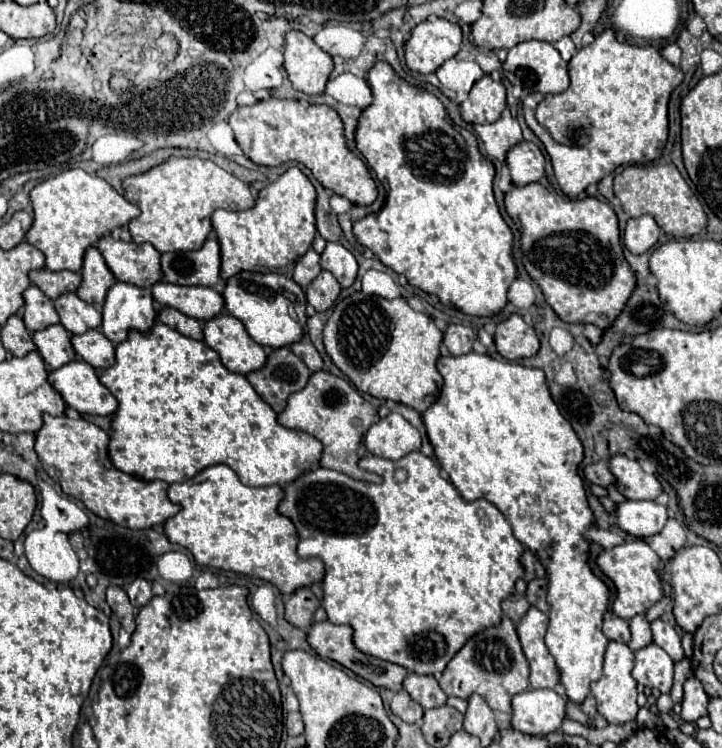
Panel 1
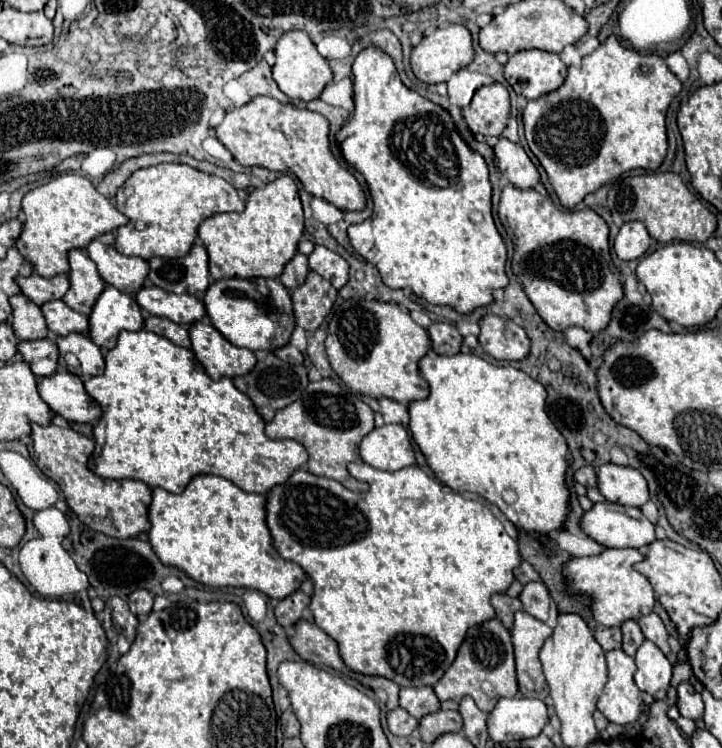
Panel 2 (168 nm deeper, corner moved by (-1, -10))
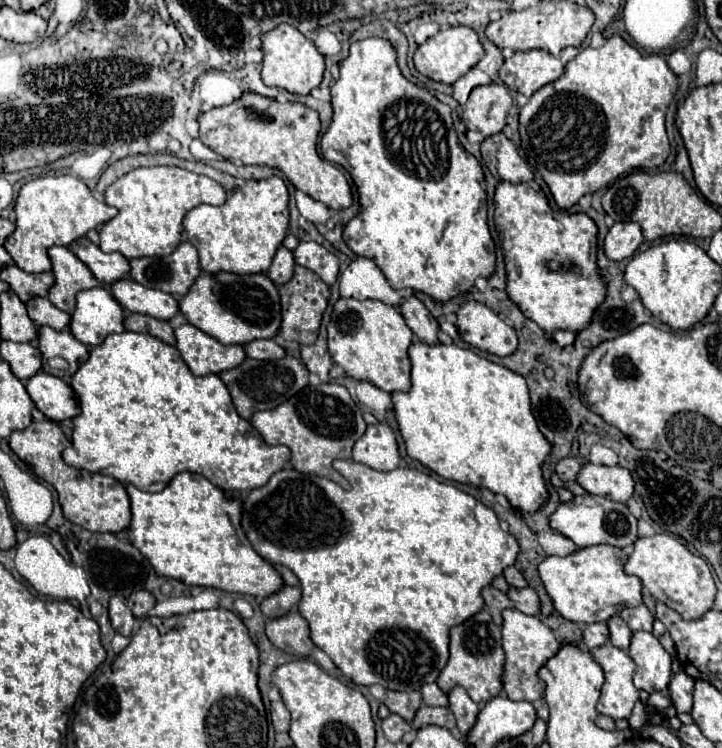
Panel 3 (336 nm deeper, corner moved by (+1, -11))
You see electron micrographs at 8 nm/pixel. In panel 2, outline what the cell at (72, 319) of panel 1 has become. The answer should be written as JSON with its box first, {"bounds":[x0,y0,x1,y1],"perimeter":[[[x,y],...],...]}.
{"bounds":[41,299,87,335],"perimeter":[[[55,299],[41,305],[41,313],[45,315],[47,329],[57,335],[69,333],[87,333],[87,317],[69,309],[63,301]]]}

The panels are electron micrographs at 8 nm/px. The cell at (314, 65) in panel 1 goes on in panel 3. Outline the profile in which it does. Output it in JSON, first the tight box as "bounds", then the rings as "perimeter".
{"bounds":[263,24,325,96],"perimeter":[[[279,24],[275,30],[267,32],[263,36],[263,82],[267,86],[277,86],[283,88],[291,94],[299,94],[299,96],[307,96],[313,88],[317,88],[323,80],[323,72],[325,72],[325,62],[323,56],[317,52],[315,44],[311,40],[307,40],[297,28],[293,28],[291,24]]]}

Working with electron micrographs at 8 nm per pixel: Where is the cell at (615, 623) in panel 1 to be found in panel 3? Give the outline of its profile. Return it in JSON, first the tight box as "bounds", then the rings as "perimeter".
{"bounds":[583,622,609,650],"perimeter":[[[595,622],[595,624],[587,624],[583,630],[583,642],[589,650],[595,650],[603,644],[607,644],[609,640],[609,628],[605,622]]]}

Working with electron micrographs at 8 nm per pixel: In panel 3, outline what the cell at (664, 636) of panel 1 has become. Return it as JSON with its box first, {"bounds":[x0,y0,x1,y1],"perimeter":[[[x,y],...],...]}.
{"bounds":[619,606,653,632],"perimeter":[[[637,606],[637,608],[623,608],[619,614],[633,632],[637,630],[645,630],[645,632],[653,632],[653,614],[647,610],[647,606]]]}

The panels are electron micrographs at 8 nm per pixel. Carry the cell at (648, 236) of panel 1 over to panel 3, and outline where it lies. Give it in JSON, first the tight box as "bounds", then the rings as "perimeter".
{"bounds":[605,222,641,260],"perimeter":[[[615,222],[605,238],[605,254],[609,260],[625,260],[635,254],[641,246],[641,226],[633,222]]]}

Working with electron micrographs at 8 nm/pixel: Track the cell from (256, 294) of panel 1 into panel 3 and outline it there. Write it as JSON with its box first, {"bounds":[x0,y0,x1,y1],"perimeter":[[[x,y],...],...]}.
{"bounds":[179,274,281,344],"perimeter":[[[201,274],[179,302],[189,324],[217,338],[221,344],[249,344],[259,338],[275,338],[281,326],[281,300],[277,286],[265,274]]]}

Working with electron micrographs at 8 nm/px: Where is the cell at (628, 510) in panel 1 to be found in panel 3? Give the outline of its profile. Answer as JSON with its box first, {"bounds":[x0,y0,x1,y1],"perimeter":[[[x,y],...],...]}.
{"bounds":[551,496,637,548],"perimeter":[[[575,496],[571,502],[563,502],[557,512],[551,516],[551,528],[571,538],[577,546],[595,546],[595,544],[611,544],[617,548],[627,548],[635,544],[637,534],[637,518],[629,512],[625,504],[613,502],[603,496]]]}

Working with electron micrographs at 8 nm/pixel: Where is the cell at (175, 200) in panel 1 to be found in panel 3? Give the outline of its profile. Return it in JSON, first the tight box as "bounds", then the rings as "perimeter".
{"bounds":[99,166,227,260],"perimeter":[[[175,166],[135,168],[105,190],[105,202],[115,206],[119,214],[101,228],[99,248],[103,252],[121,252],[129,260],[143,256],[169,256],[169,252],[173,252],[181,242],[185,214],[199,204],[221,206],[225,200],[227,192],[207,176]]]}

